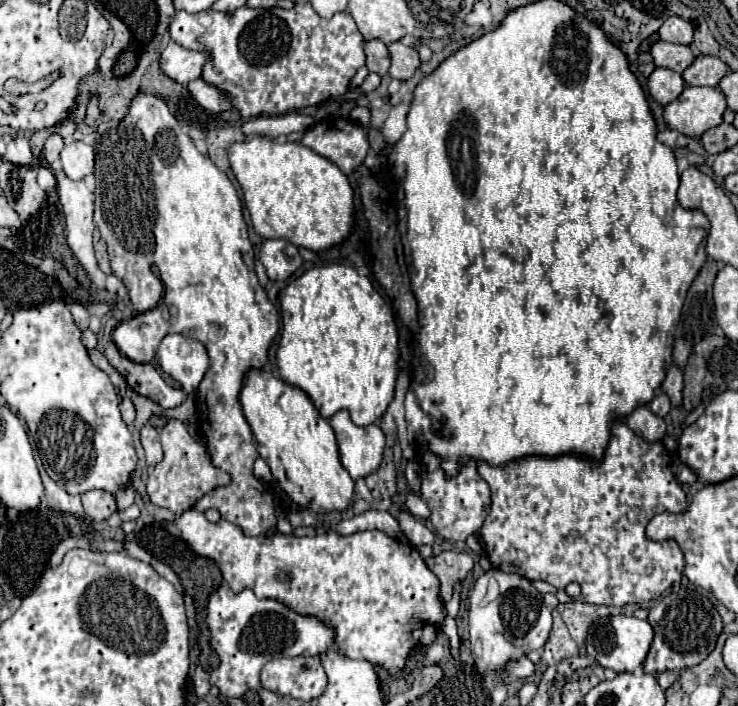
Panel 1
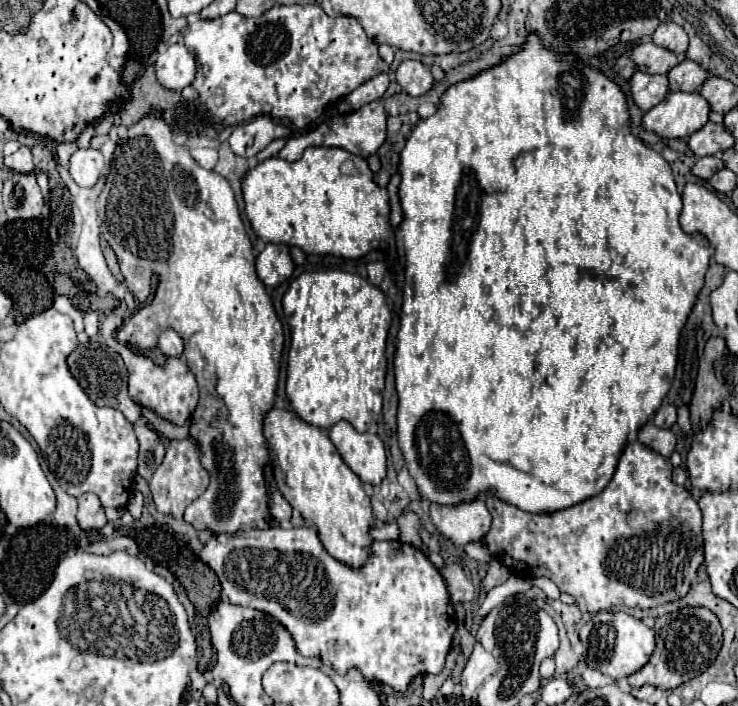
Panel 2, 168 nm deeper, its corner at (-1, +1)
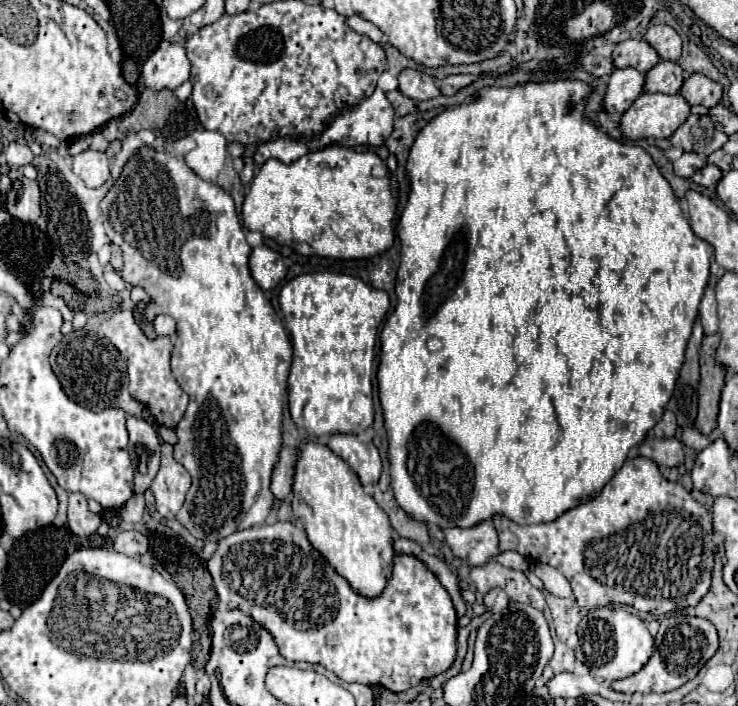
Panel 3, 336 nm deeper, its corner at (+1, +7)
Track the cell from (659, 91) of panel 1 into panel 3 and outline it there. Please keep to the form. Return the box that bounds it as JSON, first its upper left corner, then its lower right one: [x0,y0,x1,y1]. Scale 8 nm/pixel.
[605,68,645,112]

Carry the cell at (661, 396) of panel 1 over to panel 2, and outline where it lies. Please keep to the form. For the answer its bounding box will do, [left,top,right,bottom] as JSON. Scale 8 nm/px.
[653,404,677,428]

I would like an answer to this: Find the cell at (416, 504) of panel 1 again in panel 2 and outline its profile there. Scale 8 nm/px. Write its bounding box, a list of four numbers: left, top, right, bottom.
[397,512,429,554]

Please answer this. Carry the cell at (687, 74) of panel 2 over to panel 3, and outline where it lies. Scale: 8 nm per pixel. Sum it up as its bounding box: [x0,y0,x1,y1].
[645,60,685,94]

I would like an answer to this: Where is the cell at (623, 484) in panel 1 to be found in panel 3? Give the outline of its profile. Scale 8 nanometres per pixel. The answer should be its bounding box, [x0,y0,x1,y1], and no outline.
[493,456,715,614]

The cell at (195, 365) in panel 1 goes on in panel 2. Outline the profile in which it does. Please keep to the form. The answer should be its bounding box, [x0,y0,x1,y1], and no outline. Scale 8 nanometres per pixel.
[159,330,183,358]

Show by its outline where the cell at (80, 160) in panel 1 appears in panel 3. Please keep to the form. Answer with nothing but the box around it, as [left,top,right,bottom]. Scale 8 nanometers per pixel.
[73,148,109,188]

